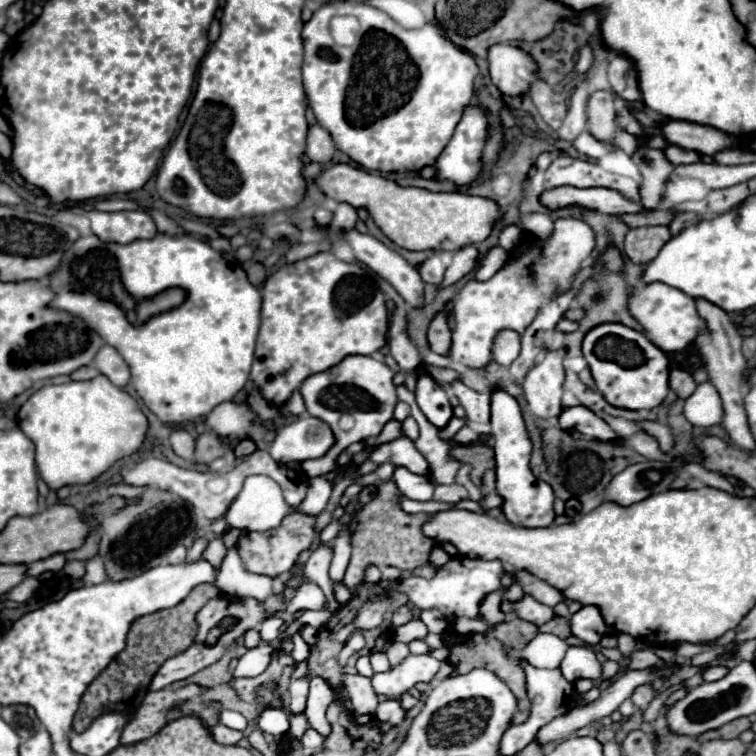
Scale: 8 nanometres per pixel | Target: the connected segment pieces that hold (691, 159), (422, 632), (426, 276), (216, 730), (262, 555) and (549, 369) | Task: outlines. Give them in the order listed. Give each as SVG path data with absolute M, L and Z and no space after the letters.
M668 146L664 152L666 152L666 158L672 164L694 164L694 162L702 160L702 156L698 152L686 150L686 148L680 148L680 146Z
M414 618L412 622L400 626L394 630L394 640L398 642L404 642L404 644L410 644L412 640L420 640L420 638L426 638L428 634L428 628L426 624L420 620L420 618Z
M436 256L428 258L424 264L418 266L418 272L420 272L422 280L428 282L428 284L434 284L434 286L440 286L440 282L444 280L444 270L446 270L444 264Z
M218 724L210 730L212 730L212 736L216 738L216 742L220 742L220 744L238 744L238 740L242 738L242 732L226 728L224 724Z
M292 512L274 530L268 530L268 532L242 532L236 548L238 548L240 558L242 558L248 572L278 576L278 574L288 572L288 570L294 568L298 556L312 546L314 538L316 538L316 516Z
M566 348L548 350L544 360L530 368L522 382L524 398L536 418L556 418L562 412L562 384Z

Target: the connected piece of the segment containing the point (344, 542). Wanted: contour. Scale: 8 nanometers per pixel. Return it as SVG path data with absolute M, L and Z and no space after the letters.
M344 530L334 538L334 558L330 564L332 582L340 582L344 578L344 572L346 572L346 566L350 560L350 550L352 550L348 540L350 540L350 534Z

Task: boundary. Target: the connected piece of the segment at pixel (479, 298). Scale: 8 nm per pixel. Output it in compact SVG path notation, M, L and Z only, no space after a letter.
M558 218L554 222L552 238L540 240L518 258L508 260L488 282L470 280L454 298L452 312L456 324L452 330L450 358L470 368L486 366L492 360L494 336L502 328L512 328L522 334L538 314L542 298L552 294L550 282L556 278L554 274L558 274L558 290L566 290L576 274L576 266L580 266L580 262L590 256L594 244L594 232L586 222L574 218Z

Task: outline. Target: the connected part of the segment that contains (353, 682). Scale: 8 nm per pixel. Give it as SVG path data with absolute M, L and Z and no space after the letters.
M346 676L344 678L344 687L352 693L354 700L354 712L356 714L366 714L366 712L374 712L378 698L376 692L372 690L372 684L368 678L364 676Z

